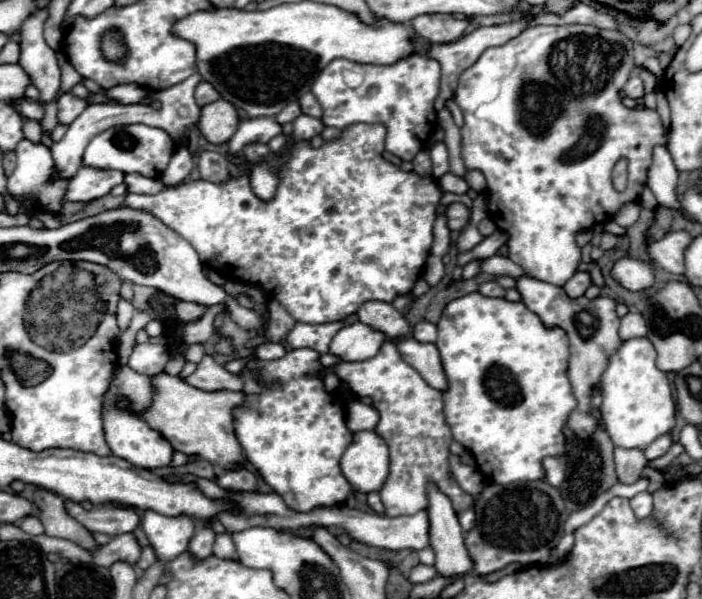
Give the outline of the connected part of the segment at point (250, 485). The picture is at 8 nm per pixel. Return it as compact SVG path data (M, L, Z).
M248 469L238 471L224 471L214 479L220 487L232 489L232 491L254 491L256 489L256 475Z

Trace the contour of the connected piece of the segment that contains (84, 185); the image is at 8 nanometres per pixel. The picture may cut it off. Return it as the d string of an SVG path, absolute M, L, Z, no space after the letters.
M82 165L78 173L70 179L70 187L66 193L68 201L92 201L104 197L112 191L112 187L124 181L124 173L118 169L90 169Z

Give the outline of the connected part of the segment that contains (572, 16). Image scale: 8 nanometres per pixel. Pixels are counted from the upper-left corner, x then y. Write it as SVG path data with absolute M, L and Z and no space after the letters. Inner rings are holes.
M580 3L576 5L574 9L570 9L568 13L564 15L552 15L552 13L540 13L542 7L532 7L532 15L536 17L534 19L534 25L570 25L570 23L584 23L584 25L596 25L596 27L606 27L606 29L616 29L618 27L618 17L606 13L606 11L600 11L592 5L586 5L586 3Z

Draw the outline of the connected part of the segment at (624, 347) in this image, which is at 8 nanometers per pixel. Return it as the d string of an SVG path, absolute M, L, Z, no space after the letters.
M642 339L624 341L610 357L602 373L602 405L600 413L606 423L606 431L616 447L646 449L654 439L668 433L676 419L676 407L666 373L656 367L654 345Z

